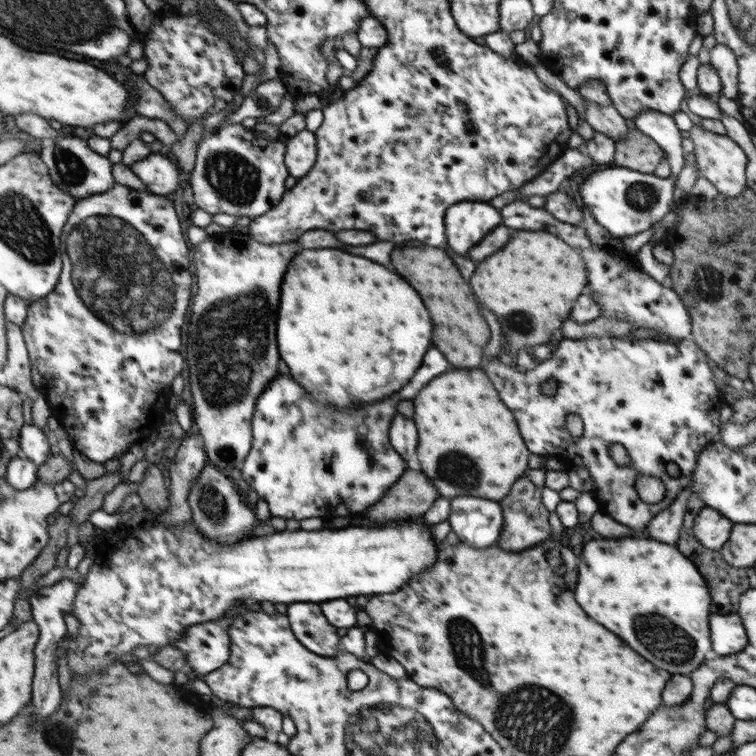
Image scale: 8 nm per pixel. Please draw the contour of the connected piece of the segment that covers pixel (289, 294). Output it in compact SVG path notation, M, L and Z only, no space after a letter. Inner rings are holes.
M320 248L320 250L304 250L300 254L294 256L292 264L288 266L288 272L284 276L282 282L282 294L280 294L280 318L278 318L278 350L281 358L286 360L286 364L290 366L290 372L294 376L294 380L300 380L302 386L306 386L306 390L328 404L334 406L354 406L358 402L376 402L376 400L384 400L388 398L392 392L400 390L412 376L414 372L420 368L422 358L426 354L426 350L432 344L432 324L430 324L430 314L424 308L424 302L420 298L420 294L416 294L416 290L398 274L386 270L384 266L362 258L362 256L354 256L336 248Z

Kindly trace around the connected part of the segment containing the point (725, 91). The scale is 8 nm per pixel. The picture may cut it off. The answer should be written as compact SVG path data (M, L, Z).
M716 45L710 51L710 65L722 82L722 90L720 95L725 96L728 100L738 100L739 86L738 86L738 66L734 54L726 49L723 45Z

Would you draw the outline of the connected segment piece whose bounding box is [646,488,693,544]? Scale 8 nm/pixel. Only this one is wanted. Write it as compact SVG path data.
M690 488L682 490L672 504L656 514L646 529L648 536L666 544L674 544L681 534L687 515L686 504L692 494Z

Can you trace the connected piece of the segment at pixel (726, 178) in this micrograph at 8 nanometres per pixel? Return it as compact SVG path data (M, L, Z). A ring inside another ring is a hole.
M694 124L689 132L689 138L694 143L695 161L697 167L702 172L702 177L706 177L714 184L720 195L730 196L730 198L740 196L747 186L746 164L748 164L748 157L746 157L744 149L728 135L708 132L700 124Z

